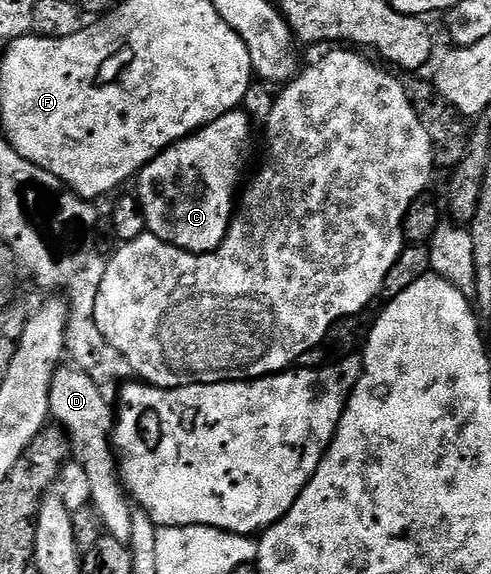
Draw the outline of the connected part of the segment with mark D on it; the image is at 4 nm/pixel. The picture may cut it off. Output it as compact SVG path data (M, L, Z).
M59 367L55 369L50 384L50 416L66 430L73 460L88 471L92 509L106 524L105 532L118 541L129 542L133 529L132 501L122 484L112 444L116 413L102 393L105 393L103 386L89 378L82 369Z

